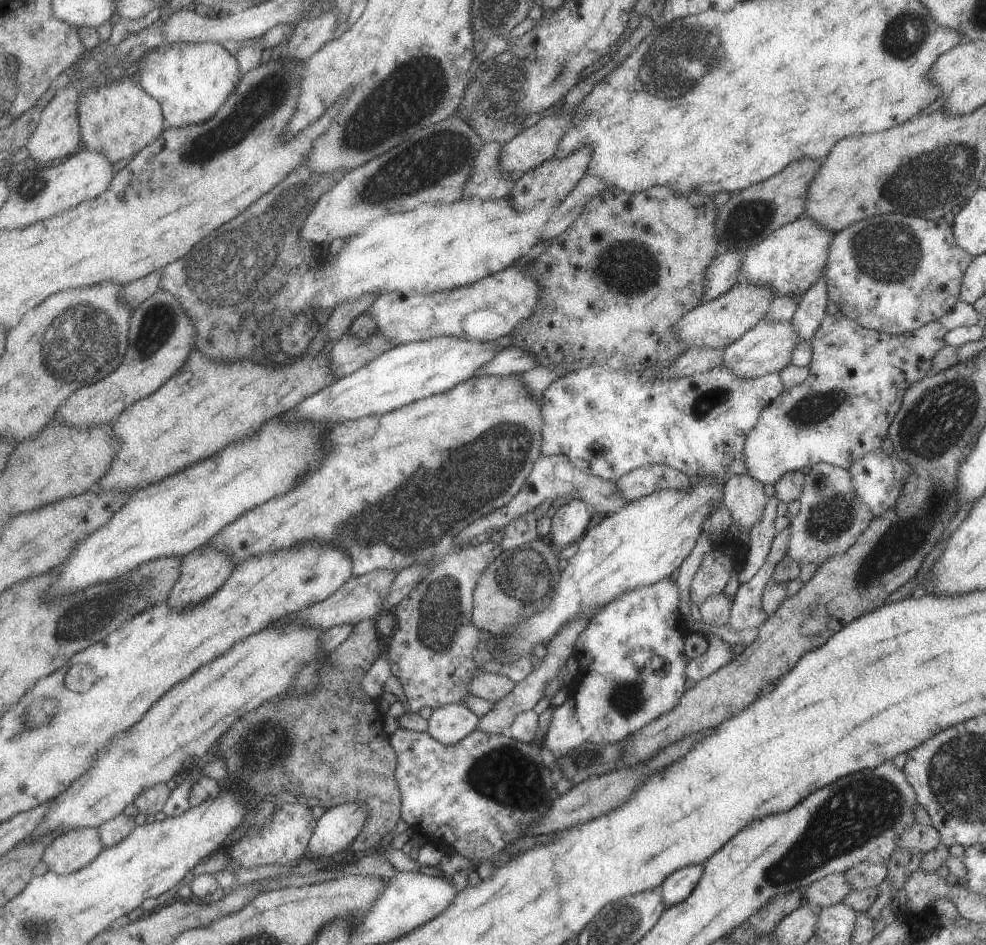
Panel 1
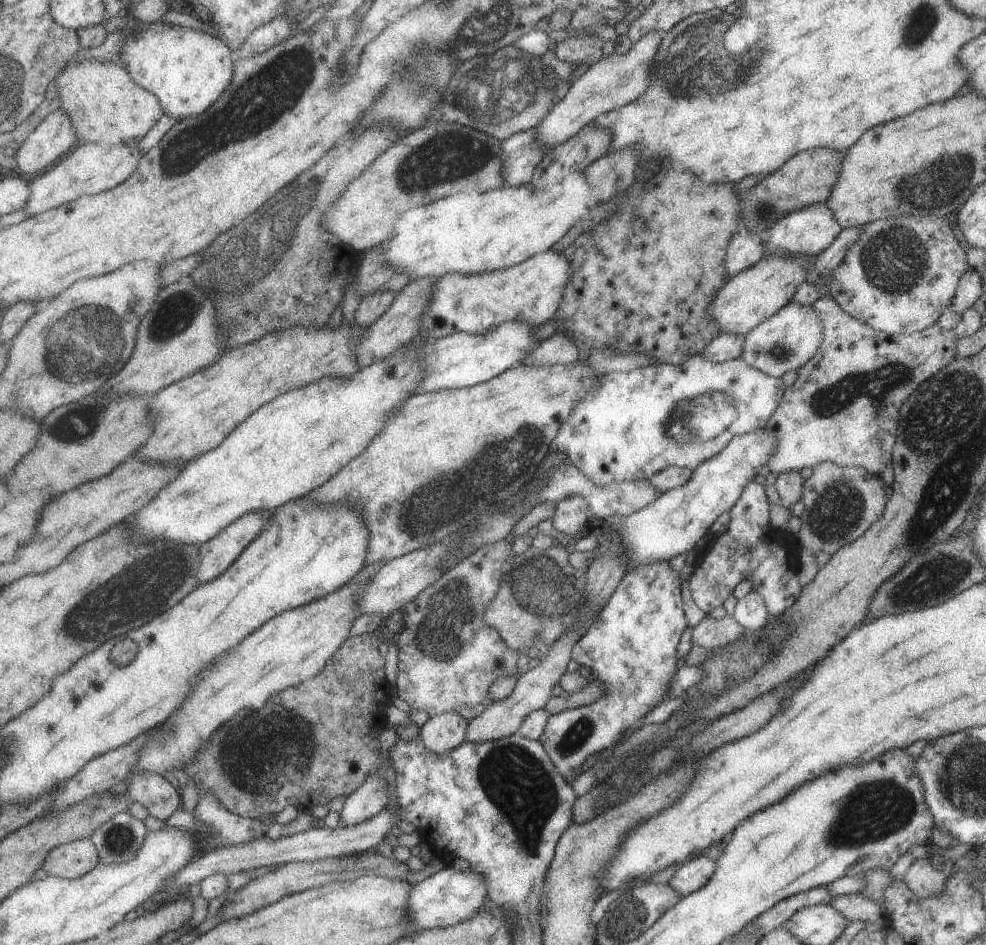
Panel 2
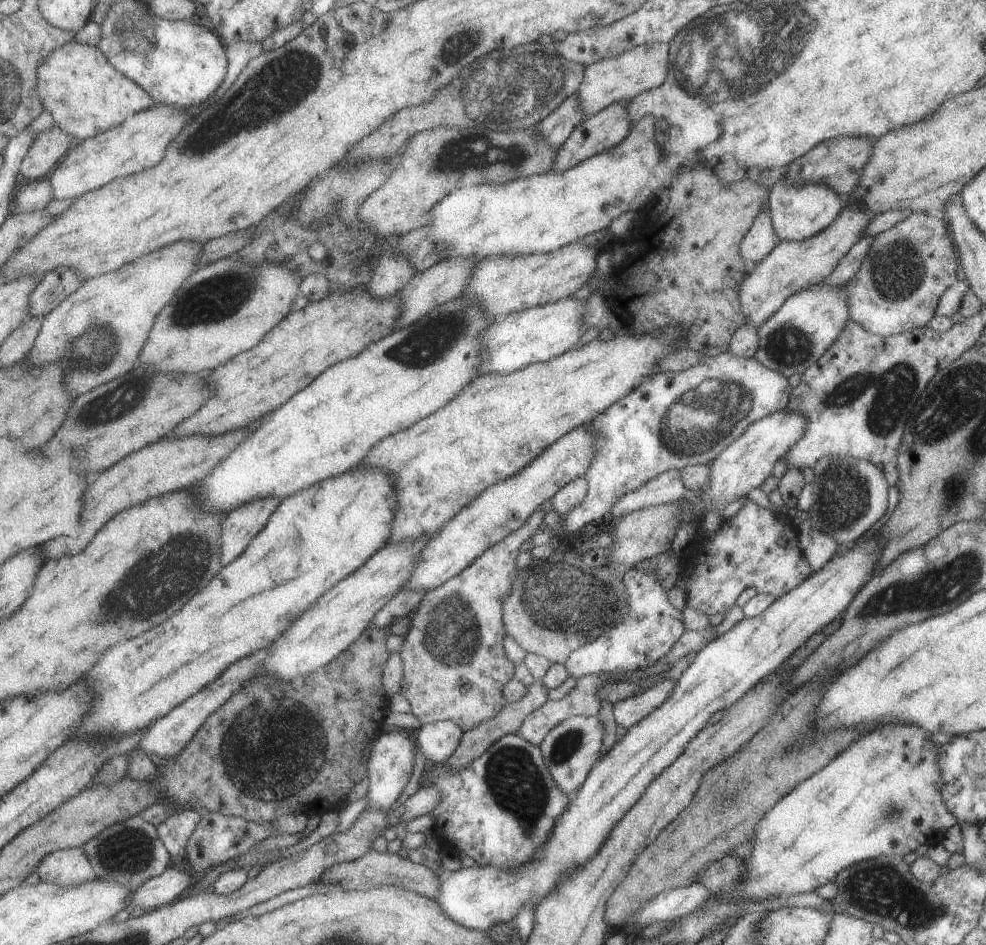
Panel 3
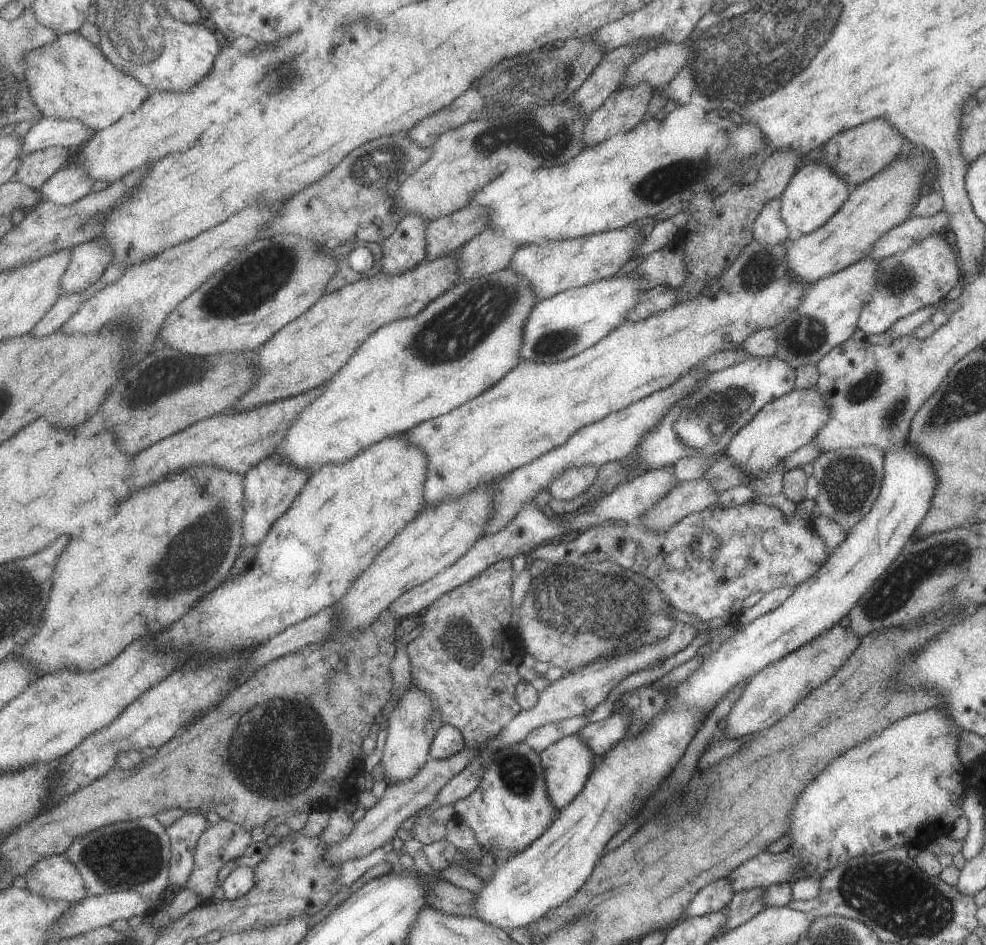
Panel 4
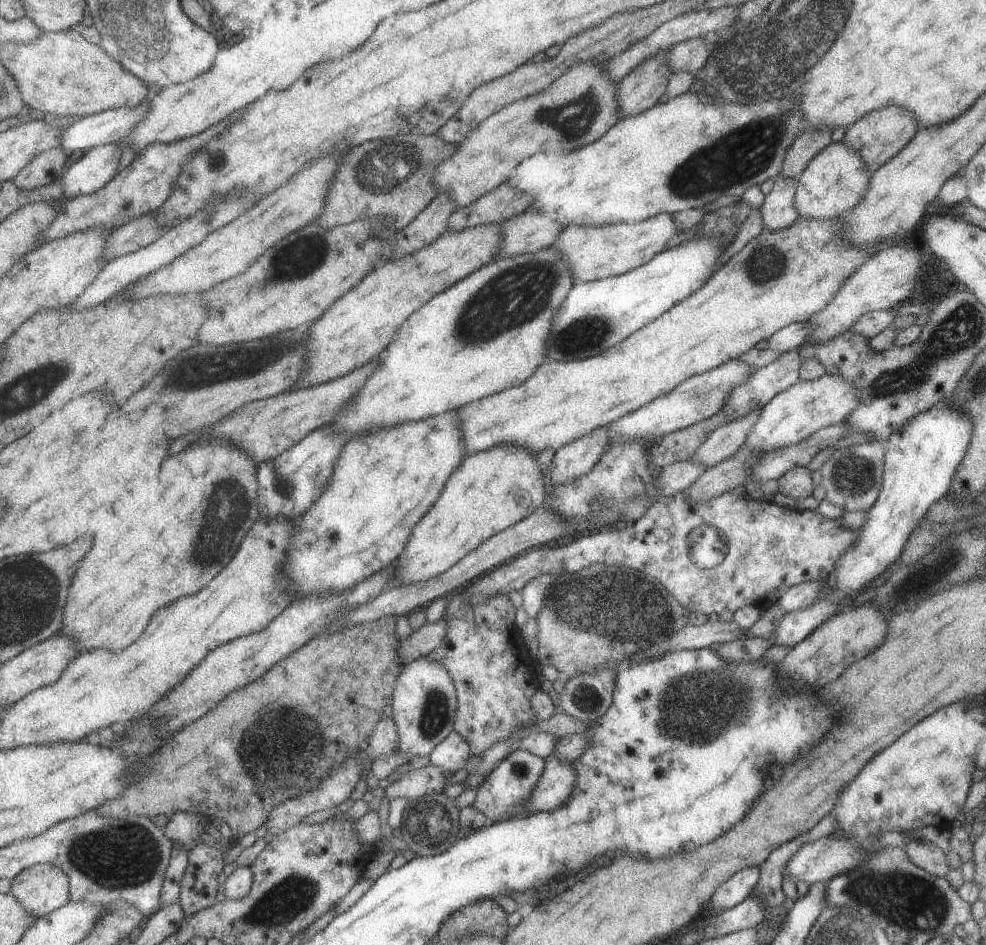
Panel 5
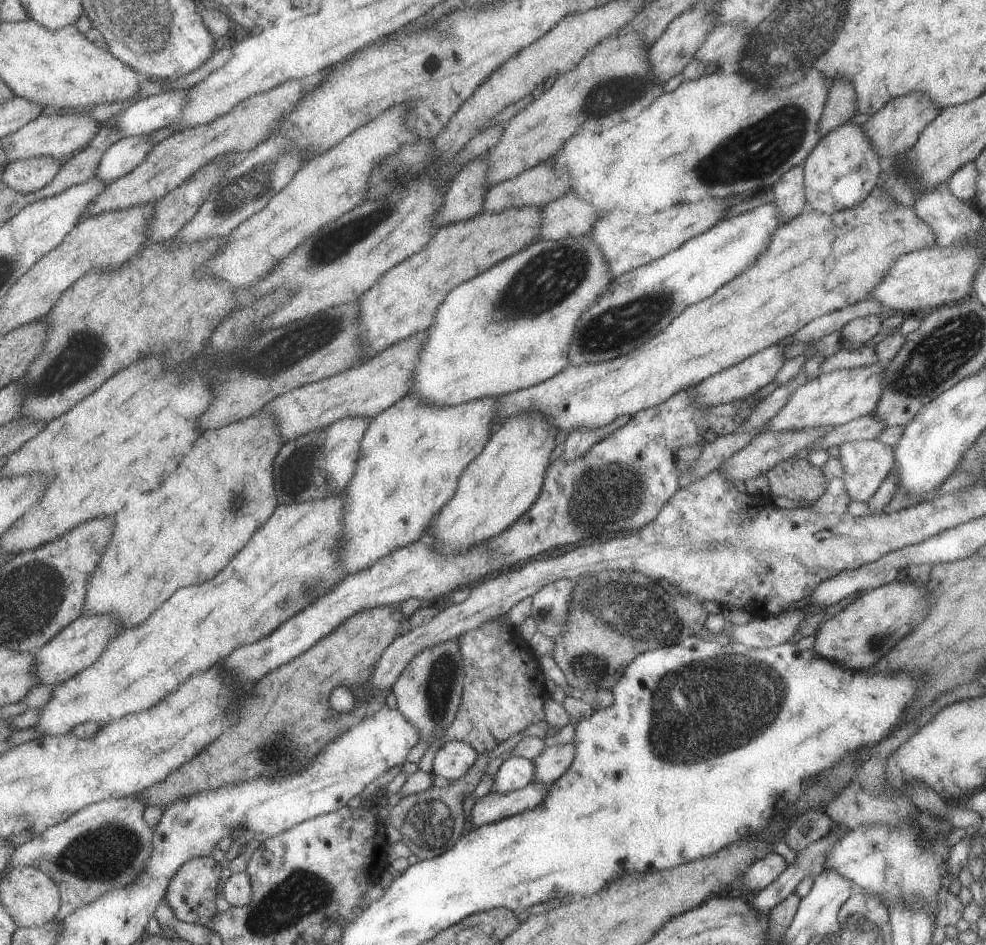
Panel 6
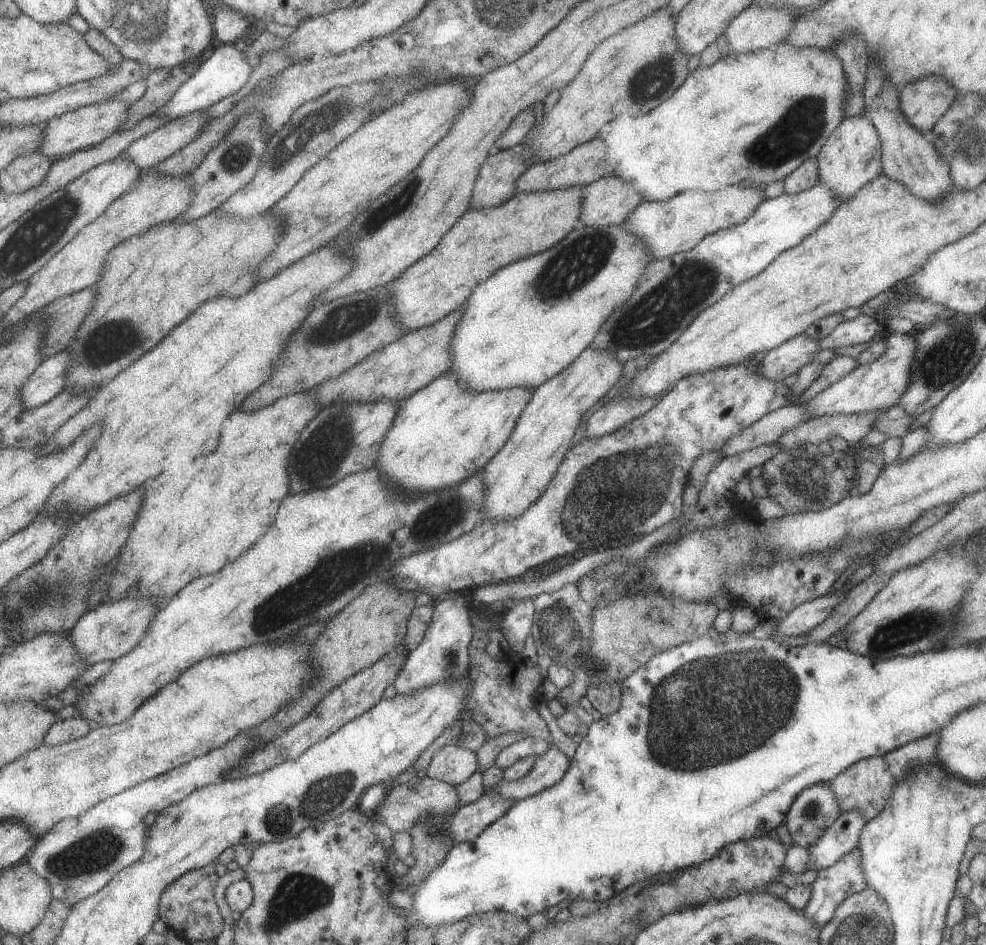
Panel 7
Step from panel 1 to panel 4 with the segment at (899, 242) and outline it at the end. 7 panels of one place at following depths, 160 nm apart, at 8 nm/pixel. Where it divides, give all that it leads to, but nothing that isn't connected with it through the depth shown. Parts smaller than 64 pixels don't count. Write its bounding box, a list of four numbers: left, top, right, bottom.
[857,233,962,335]

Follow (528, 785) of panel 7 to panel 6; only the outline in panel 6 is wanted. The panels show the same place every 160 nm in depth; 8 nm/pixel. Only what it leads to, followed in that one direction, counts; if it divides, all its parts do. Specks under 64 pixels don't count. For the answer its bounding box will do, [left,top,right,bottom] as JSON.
[532,745,575,786]

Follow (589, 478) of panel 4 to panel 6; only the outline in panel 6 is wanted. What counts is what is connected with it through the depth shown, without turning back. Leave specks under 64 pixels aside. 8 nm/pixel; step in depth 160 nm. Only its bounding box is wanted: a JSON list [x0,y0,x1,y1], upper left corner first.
[561,415,630,461]

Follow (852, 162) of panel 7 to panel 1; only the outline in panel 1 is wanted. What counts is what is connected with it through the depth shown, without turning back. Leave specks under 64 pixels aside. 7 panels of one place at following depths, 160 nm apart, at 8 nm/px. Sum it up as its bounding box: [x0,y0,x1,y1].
[740,216,834,297]

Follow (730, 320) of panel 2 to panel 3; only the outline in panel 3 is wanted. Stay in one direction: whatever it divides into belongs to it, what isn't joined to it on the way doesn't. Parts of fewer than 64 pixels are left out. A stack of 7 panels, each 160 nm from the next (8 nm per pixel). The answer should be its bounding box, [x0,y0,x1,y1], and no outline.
[738,199,875,326]

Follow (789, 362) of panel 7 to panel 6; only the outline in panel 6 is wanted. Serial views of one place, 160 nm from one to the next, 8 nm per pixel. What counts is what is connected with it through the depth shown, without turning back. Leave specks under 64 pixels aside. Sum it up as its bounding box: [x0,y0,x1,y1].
[694,343,786,406]

